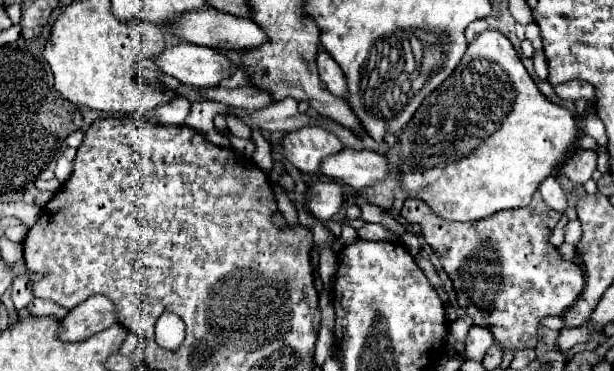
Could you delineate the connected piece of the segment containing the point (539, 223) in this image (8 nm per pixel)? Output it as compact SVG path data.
M538 192L532 198L532 204L528 204L526 208L518 208L512 212L496 212L486 220L476 222L448 222L416 196L404 202L402 216L406 222L418 222L422 226L422 236L426 244L438 256L442 268L454 284L460 308L474 320L474 324L490 328L496 342L500 342L504 350L536 346L536 330L540 322L548 316L566 314L584 290L586 278L582 266L564 260L558 248L550 244L550 234L556 228L560 214L548 208Z

